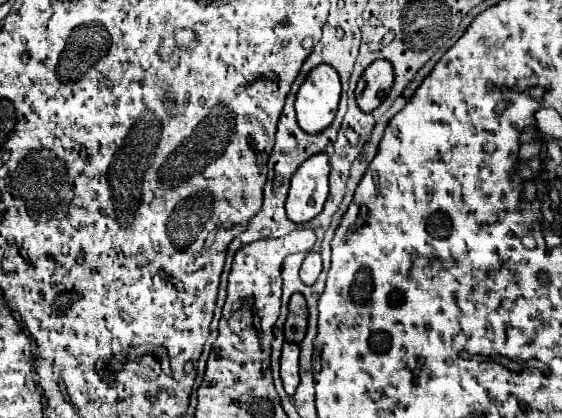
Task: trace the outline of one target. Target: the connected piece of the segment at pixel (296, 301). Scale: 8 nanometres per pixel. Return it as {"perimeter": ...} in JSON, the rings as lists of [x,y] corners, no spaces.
{"perimeter":[[[294,293],[290,299],[290,313],[284,325],[284,337],[290,343],[300,343],[308,329],[308,309],[302,293]]]}

